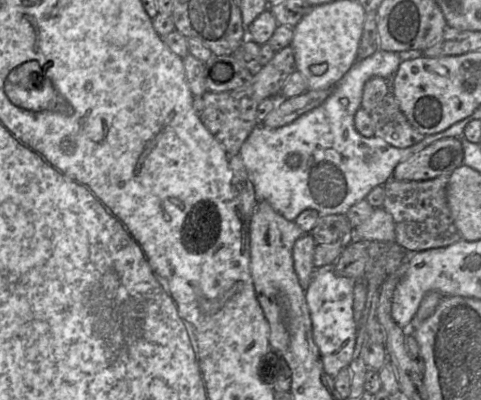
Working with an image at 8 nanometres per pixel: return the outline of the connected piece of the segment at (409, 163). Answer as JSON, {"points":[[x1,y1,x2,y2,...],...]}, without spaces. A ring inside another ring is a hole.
{"points":[[444,138,427,146,400,162,392,179,398,181,424,181,450,175,463,165,464,151,459,138]]}

